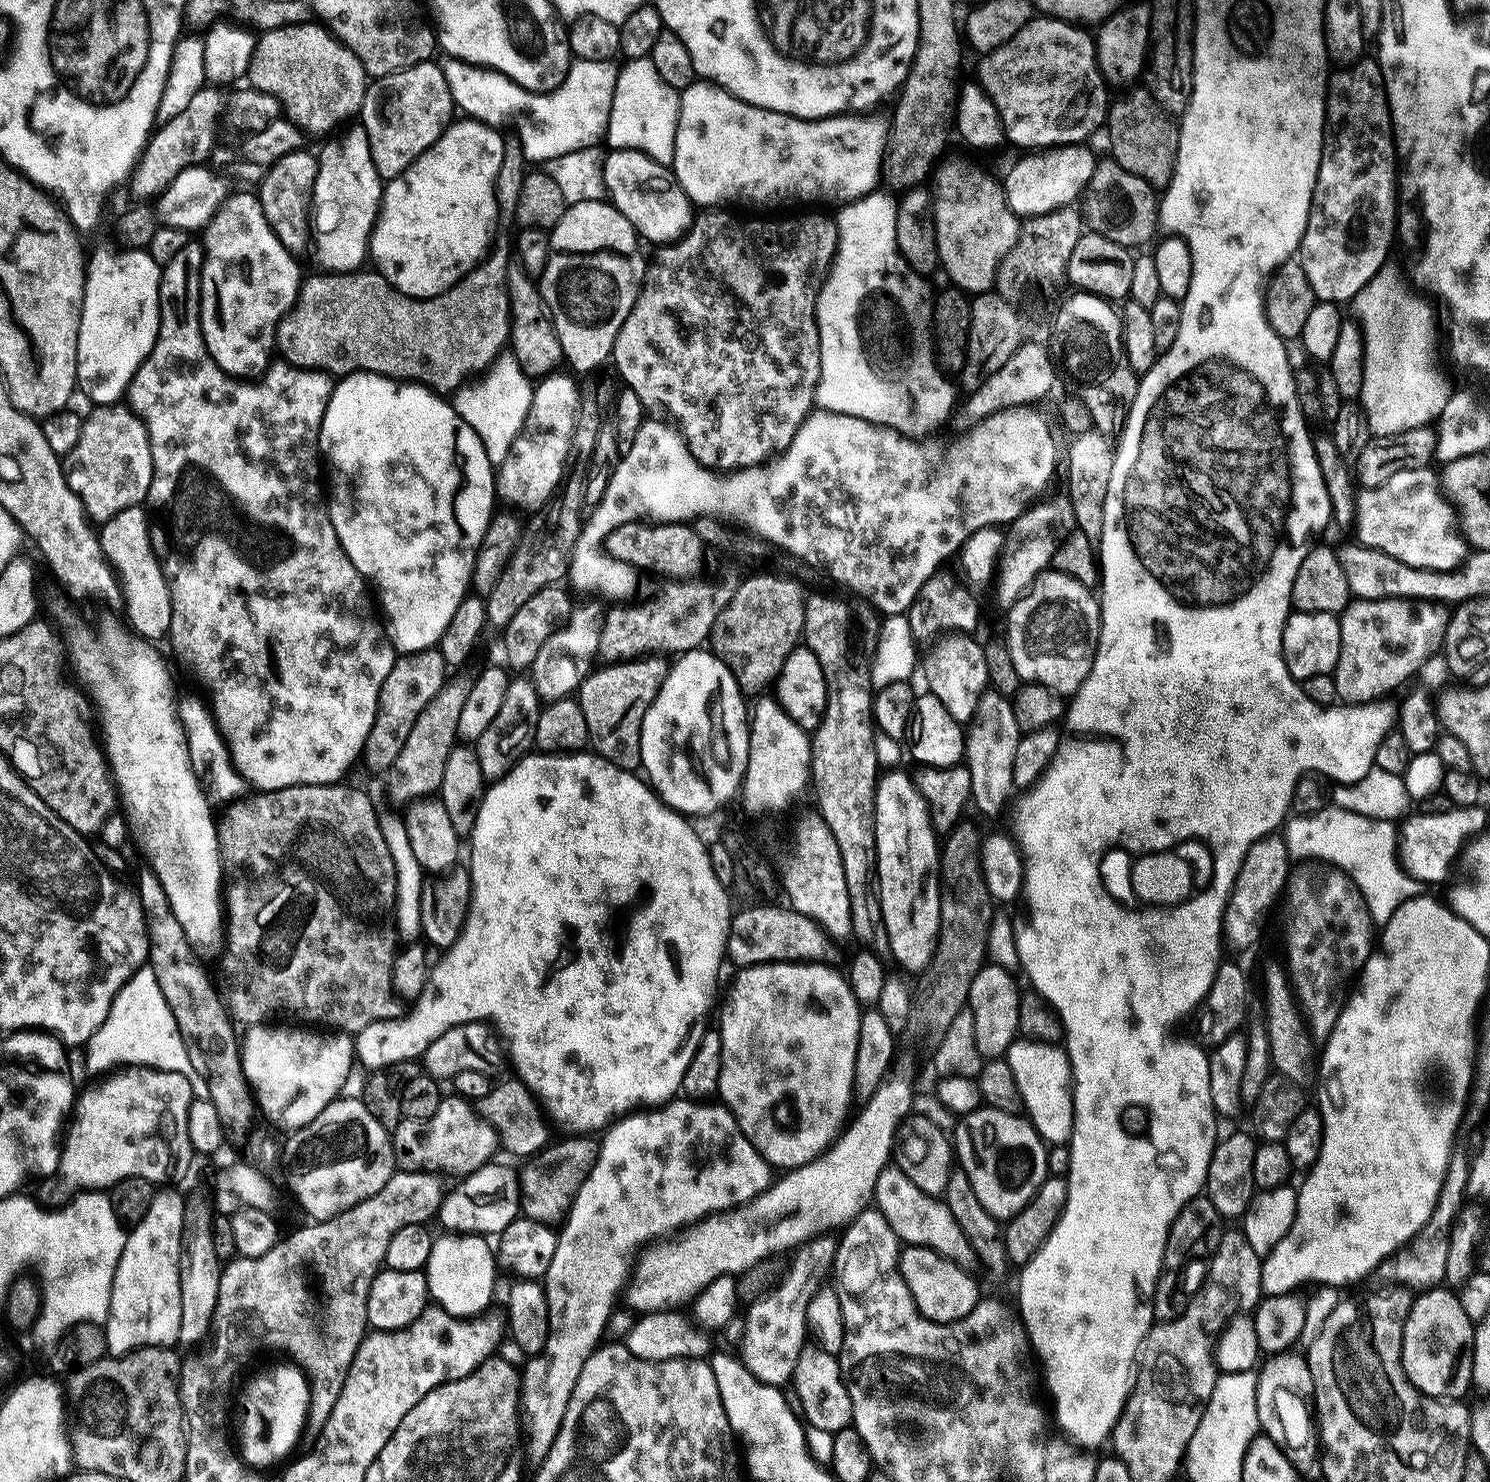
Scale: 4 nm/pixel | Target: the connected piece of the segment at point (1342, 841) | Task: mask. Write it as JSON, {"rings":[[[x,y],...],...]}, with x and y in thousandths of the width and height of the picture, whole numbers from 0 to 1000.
{"rings":[[[889,544],[884,549],[868,550],[861,557],[860,563],[865,578],[891,582],[904,589],[915,604],[921,624],[928,625],[941,609],[954,604],[954,594],[948,594],[938,580],[938,559],[934,553],[923,553],[906,547]]]}

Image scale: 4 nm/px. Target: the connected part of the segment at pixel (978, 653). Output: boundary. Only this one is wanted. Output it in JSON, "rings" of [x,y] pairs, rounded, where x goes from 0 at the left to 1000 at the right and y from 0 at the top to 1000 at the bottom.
{"rings":[[[650,428],[632,428],[626,435],[629,435],[619,443],[620,459],[623,461],[622,466],[630,471],[632,476],[638,479],[638,484],[640,484],[645,490],[652,487],[658,470],[664,464],[662,444],[658,433],[652,430]]]}

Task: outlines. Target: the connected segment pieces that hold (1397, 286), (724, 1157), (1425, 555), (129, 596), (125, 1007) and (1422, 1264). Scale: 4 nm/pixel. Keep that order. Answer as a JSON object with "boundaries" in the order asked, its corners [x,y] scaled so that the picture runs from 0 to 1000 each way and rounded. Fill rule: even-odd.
{"boundaries":[[[[932,177],[926,181],[906,205],[910,210],[909,218],[912,219],[913,225],[915,227],[915,254],[911,273],[920,294],[923,296],[938,294],[940,291],[946,291],[965,284],[973,267],[972,256],[964,246],[964,216],[961,214],[961,208],[945,195],[944,190],[934,178]]],[[[452,741],[440,749],[428,749],[415,754],[405,767],[405,769],[402,770],[403,779],[375,829],[372,850],[369,851],[369,857],[364,862],[365,875],[368,879],[366,908],[361,914],[356,916],[349,926],[348,958],[351,968],[352,966],[354,968],[352,972],[351,970],[350,980],[354,982],[357,989],[362,989],[369,981],[369,976],[372,976],[372,970],[377,962],[383,941],[385,941],[385,933],[388,933],[388,927],[391,927],[393,916],[396,916],[403,906],[407,892],[411,883],[414,882],[415,874],[423,858],[421,848],[423,848],[430,841],[445,833],[453,832],[474,821],[502,812],[506,808],[511,806],[519,796],[515,783],[502,770],[501,765],[498,765],[491,750],[483,744]]],[[[960,315],[950,316],[936,320],[931,327],[924,329],[913,329],[910,335],[910,362],[912,366],[917,370],[928,371],[944,382],[956,383],[960,386],[972,386],[981,381],[986,374],[987,370],[979,358],[979,352],[976,343],[969,334],[964,319]]],[[[95,341],[87,341],[77,347],[77,350],[69,352],[66,354],[66,361],[67,370],[75,381],[81,395],[82,408],[83,408],[83,413],[86,415],[85,423],[100,433],[109,433],[114,425],[115,404],[113,391],[110,389],[107,379],[105,377],[105,372],[102,370],[100,346]]],[[[99,652],[93,654],[81,666],[68,692],[66,692],[64,698],[59,701],[58,709],[59,713],[56,718],[60,723],[67,723],[64,725],[70,725],[81,719],[108,721],[122,725],[122,727],[125,727],[125,730],[128,730],[132,738],[140,736],[136,725],[130,722],[130,717],[128,717],[128,711],[125,711],[119,690],[117,690],[117,684],[114,684],[114,679],[111,679],[111,673],[109,673],[106,660],[103,660],[103,655]]],[[[980,773],[975,774],[974,781],[972,782],[972,789],[968,798],[966,810],[960,822],[954,827],[951,834],[948,835],[939,845],[927,852],[925,861],[932,864],[932,867],[942,868],[946,870],[958,870],[964,868],[970,860],[970,846],[973,846],[973,833],[974,825],[984,812],[985,804],[985,789],[987,787],[986,778],[983,778]]]]}

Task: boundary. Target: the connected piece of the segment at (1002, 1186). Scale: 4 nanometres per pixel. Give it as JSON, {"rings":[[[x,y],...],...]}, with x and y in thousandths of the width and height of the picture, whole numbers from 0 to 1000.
{"rings":[[[658,746],[649,753],[648,758],[650,758],[650,764],[646,760],[642,760],[640,764],[640,777],[643,781],[644,787],[646,788],[651,795],[651,800],[654,800],[654,806],[656,806],[656,811],[662,814],[662,816],[669,825],[676,825],[692,811],[699,798],[703,796],[705,793],[703,775],[692,756],[681,750],[673,750],[669,748]]]}

